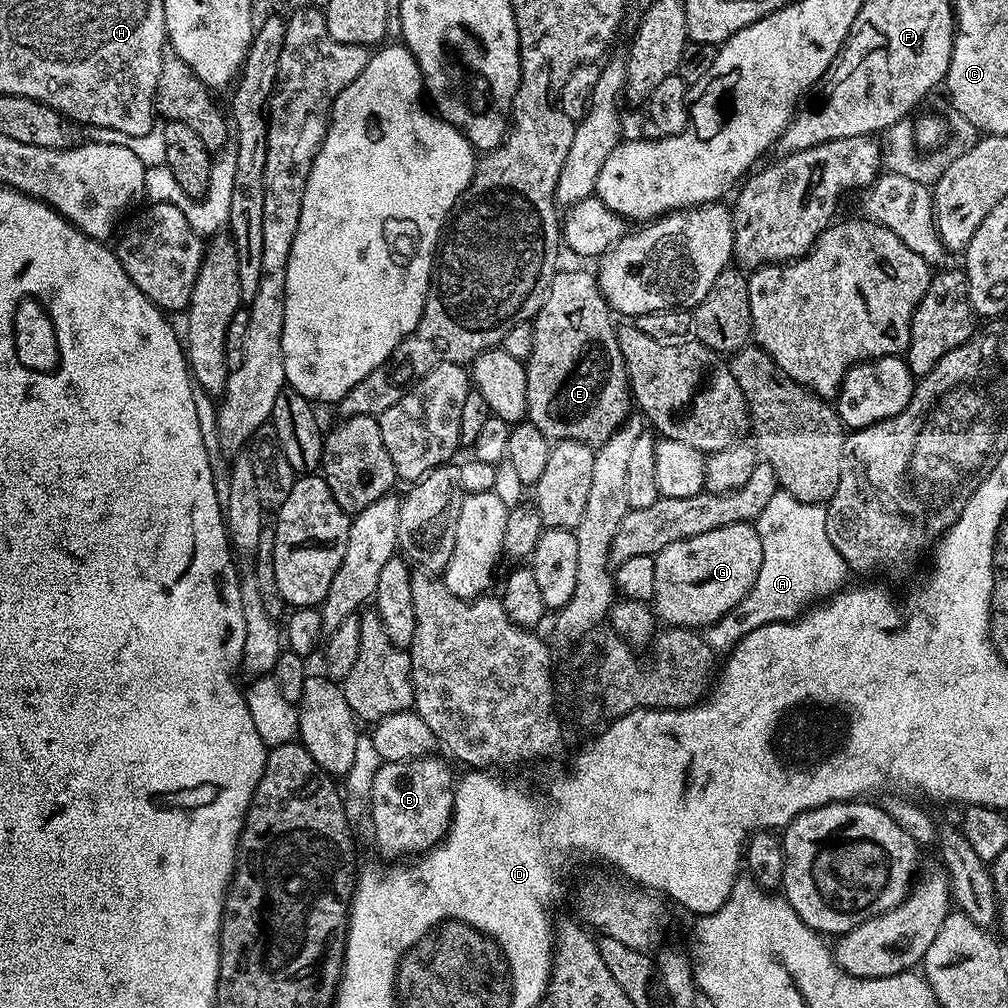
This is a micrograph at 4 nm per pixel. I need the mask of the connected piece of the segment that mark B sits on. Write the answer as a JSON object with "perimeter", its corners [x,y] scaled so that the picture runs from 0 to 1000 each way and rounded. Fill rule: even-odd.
{"perimeter":[[[410,752],[394,758],[378,757],[371,768],[367,787],[369,821],[373,824],[373,837],[379,848],[405,851],[410,847],[421,847],[444,828],[450,770],[448,774],[447,764],[433,753]]]}

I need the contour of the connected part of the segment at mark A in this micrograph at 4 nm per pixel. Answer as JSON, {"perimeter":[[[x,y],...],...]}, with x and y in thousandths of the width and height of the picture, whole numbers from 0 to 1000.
{"perimeter":[[[777,486],[770,487],[768,494],[760,498],[760,506],[748,518],[756,538],[756,562],[742,591],[713,620],[718,645],[725,644],[740,629],[758,619],[791,614],[803,601],[824,592],[842,578],[842,562],[835,550],[827,546],[823,530],[819,530],[820,509],[818,501],[792,498],[792,494]]]}

